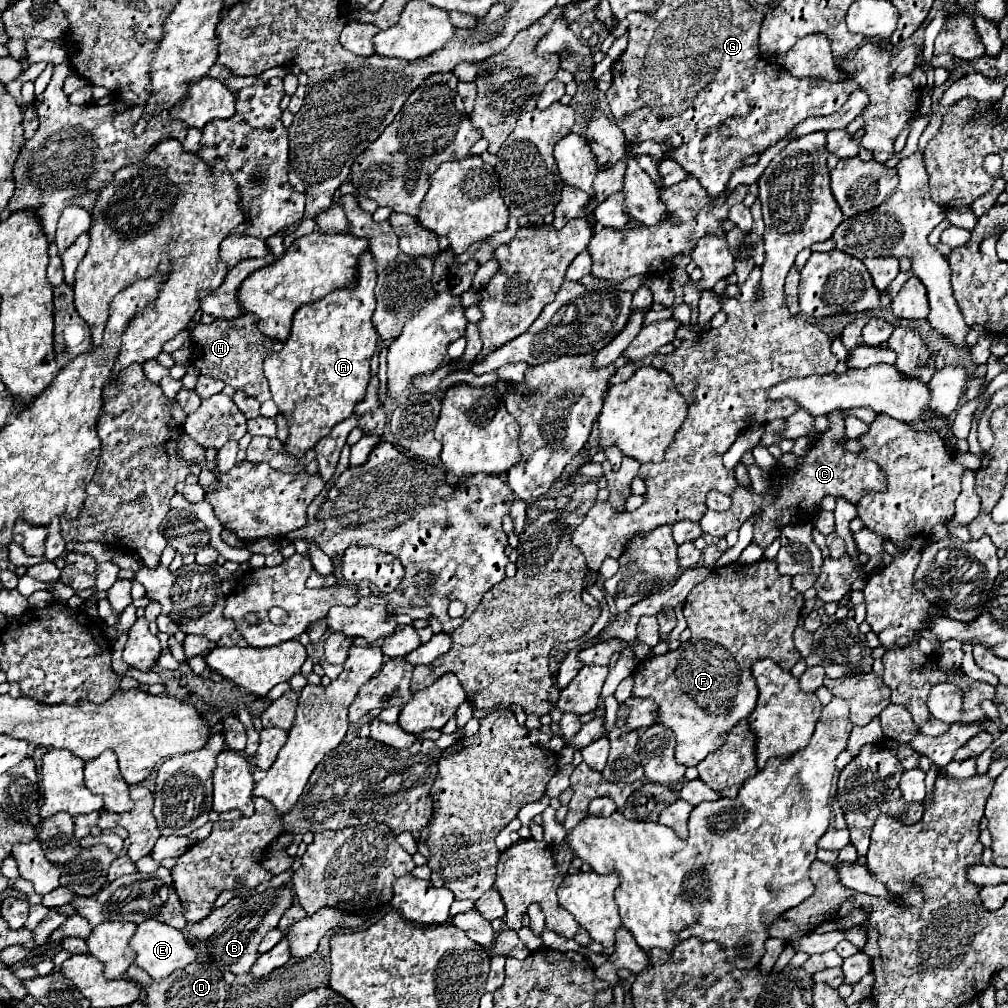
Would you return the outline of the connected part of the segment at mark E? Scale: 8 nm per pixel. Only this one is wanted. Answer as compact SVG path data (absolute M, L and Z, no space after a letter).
M155 919L139 923L135 935L129 941L129 945L131 945L131 949L135 949L135 965L145 969L155 981L163 979L163 977L169 977L175 969L181 969L181 967L185 967L185 965L195 961L195 951L187 943L183 933L173 929L173 927L169 927L169 925L159 923Z

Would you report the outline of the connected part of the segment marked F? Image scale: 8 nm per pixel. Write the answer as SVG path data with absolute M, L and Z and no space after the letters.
M761 559L753 565L731 563L713 573L691 593L683 603L683 615L691 629L691 639L681 643L675 651L667 651L659 657L647 657L639 661L633 671L633 697L651 697L657 703L657 723L671 729L677 739L675 759L683 765L697 765L709 753L723 743L721 735L729 733L733 725L747 719L757 703L757 687L751 675L751 665L759 659L775 659L785 671L789 671L801 657L793 645L793 629L803 607L803 595L793 589L791 577L779 575L775 561Z

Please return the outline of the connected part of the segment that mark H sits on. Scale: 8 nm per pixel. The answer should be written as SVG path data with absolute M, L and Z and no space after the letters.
M243 313L235 321L215 319L211 325L189 325L191 327L191 343L193 343L193 365L199 369L201 375L221 379L225 385L243 391L257 401L267 401L271 397L267 379L263 375L263 361L273 351L273 341L259 333L255 327L255 315Z

